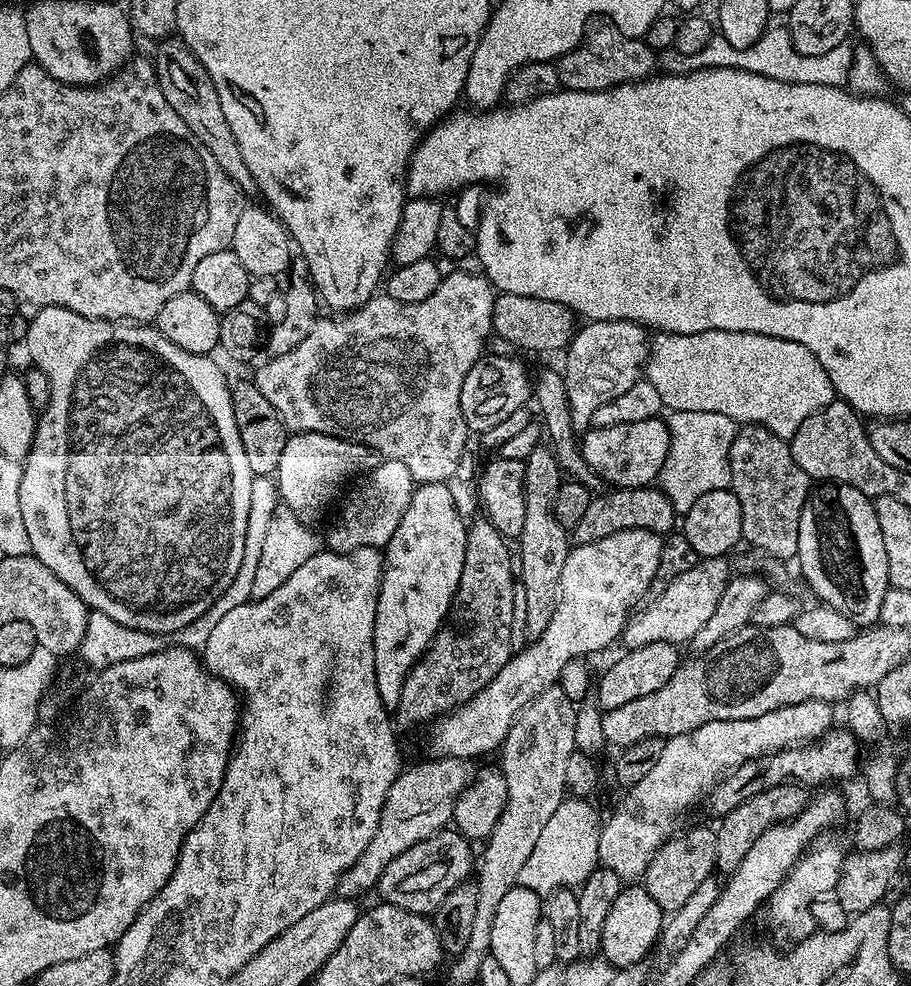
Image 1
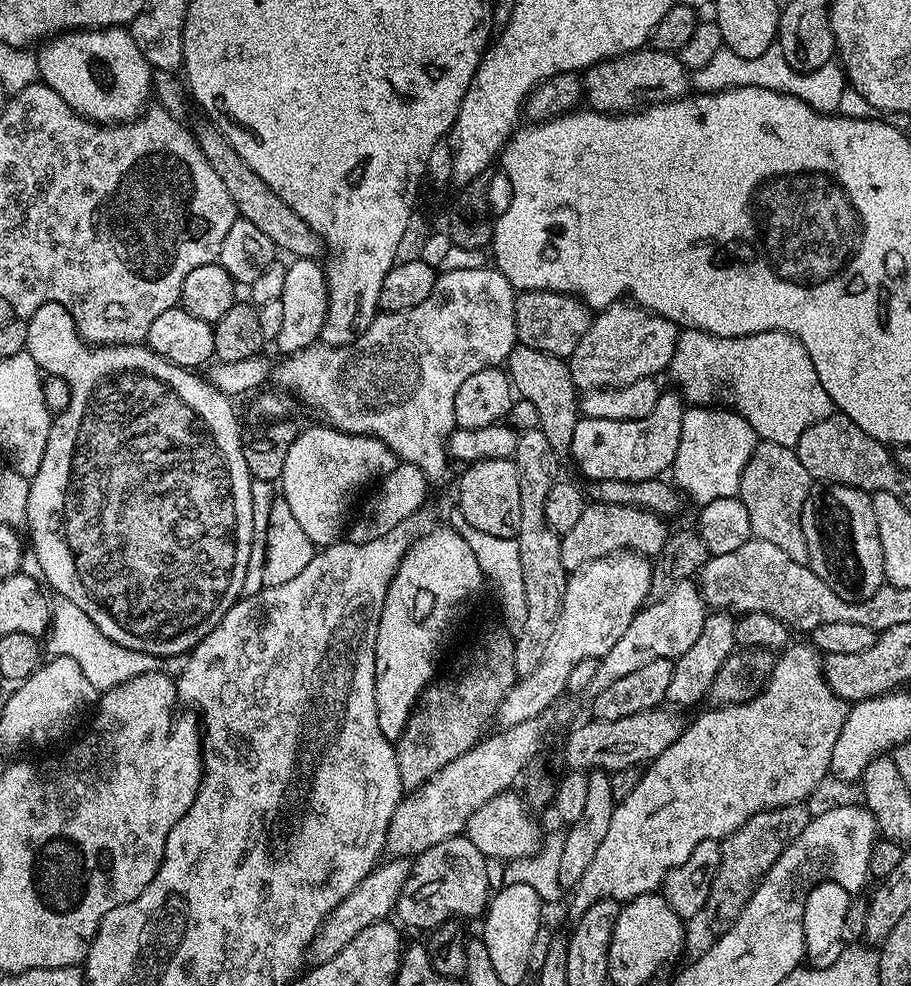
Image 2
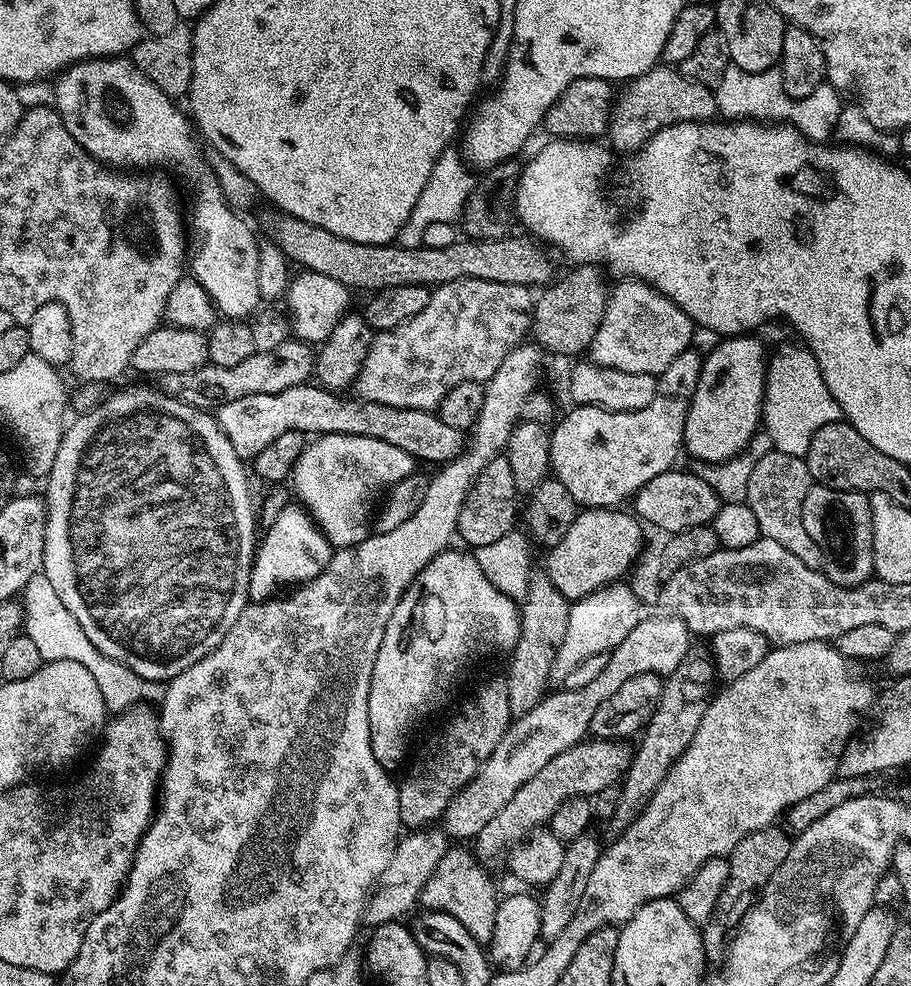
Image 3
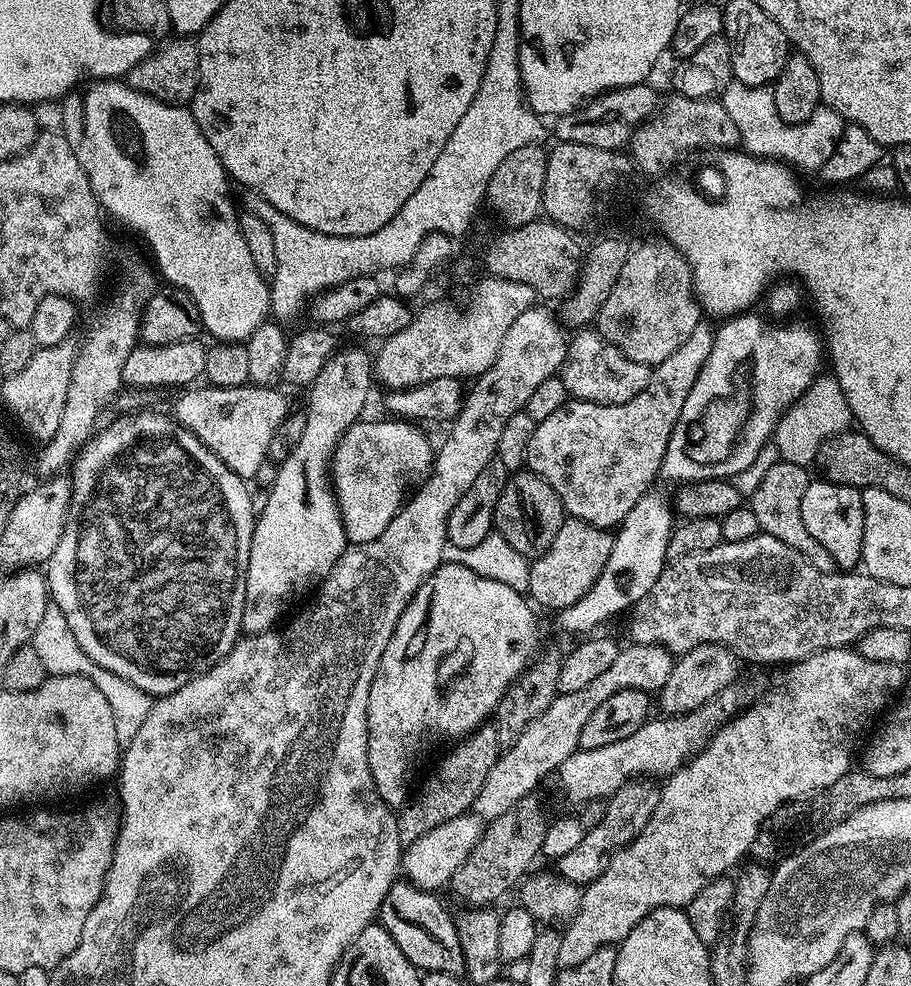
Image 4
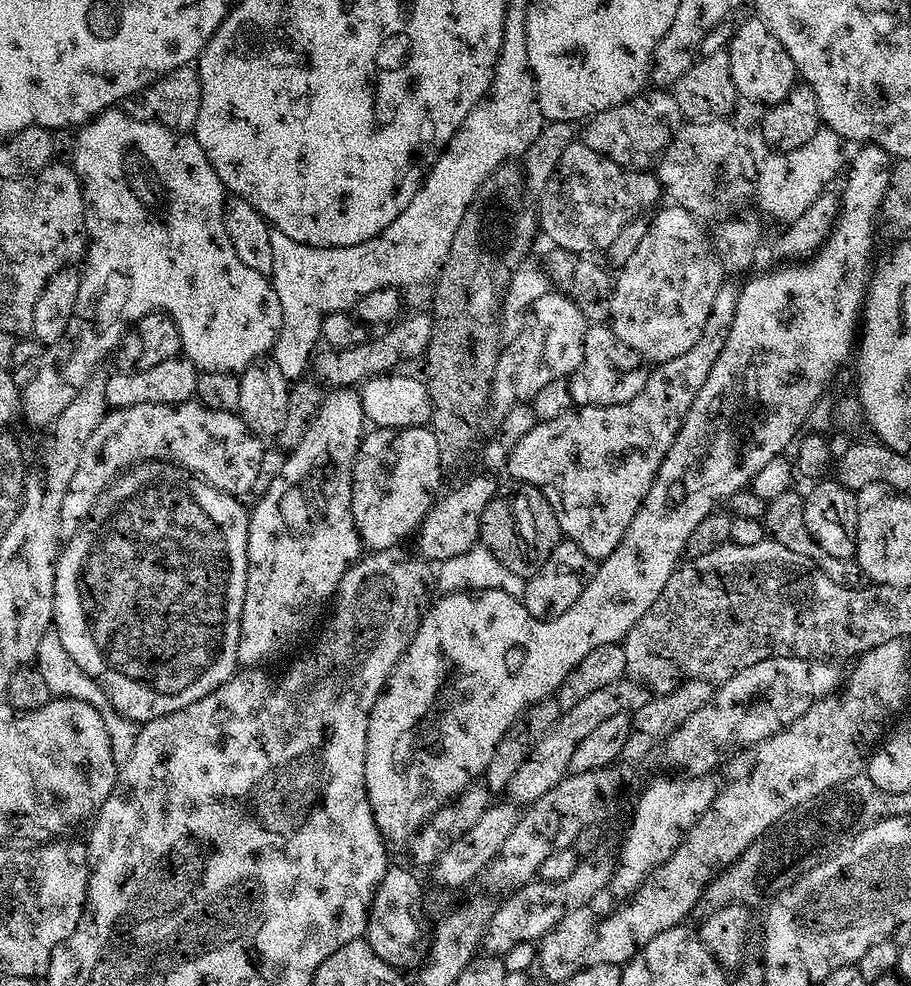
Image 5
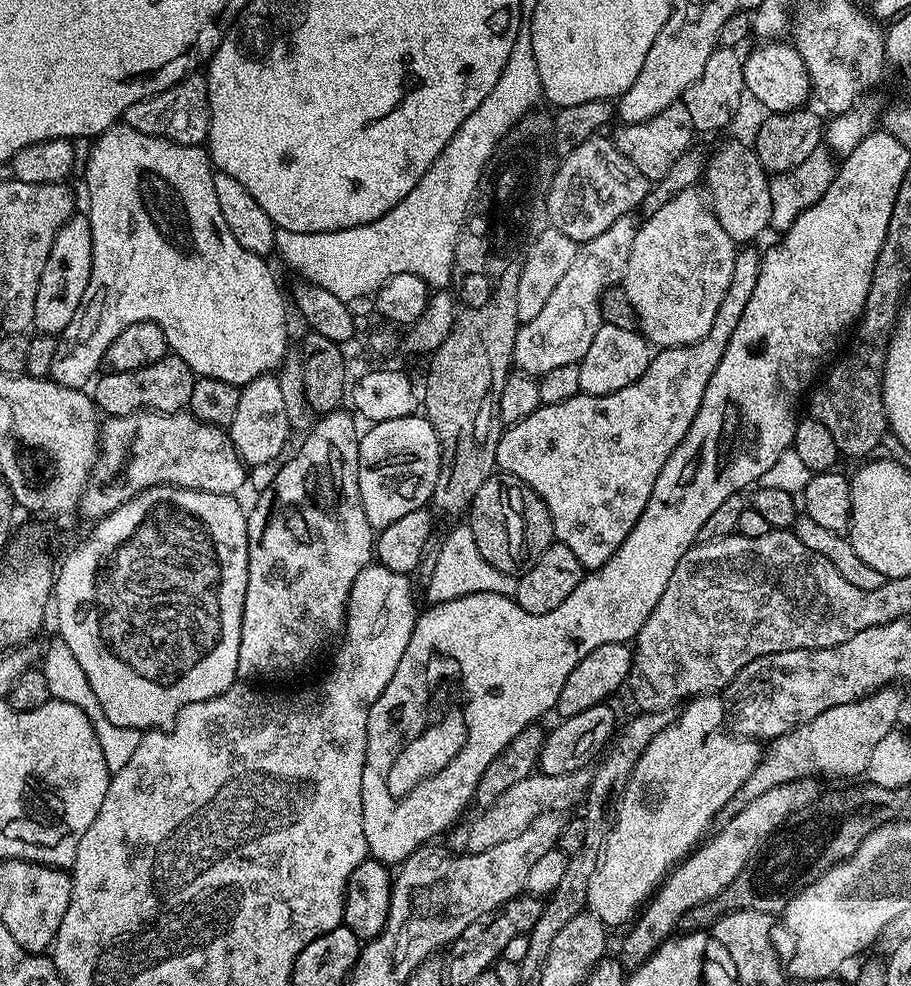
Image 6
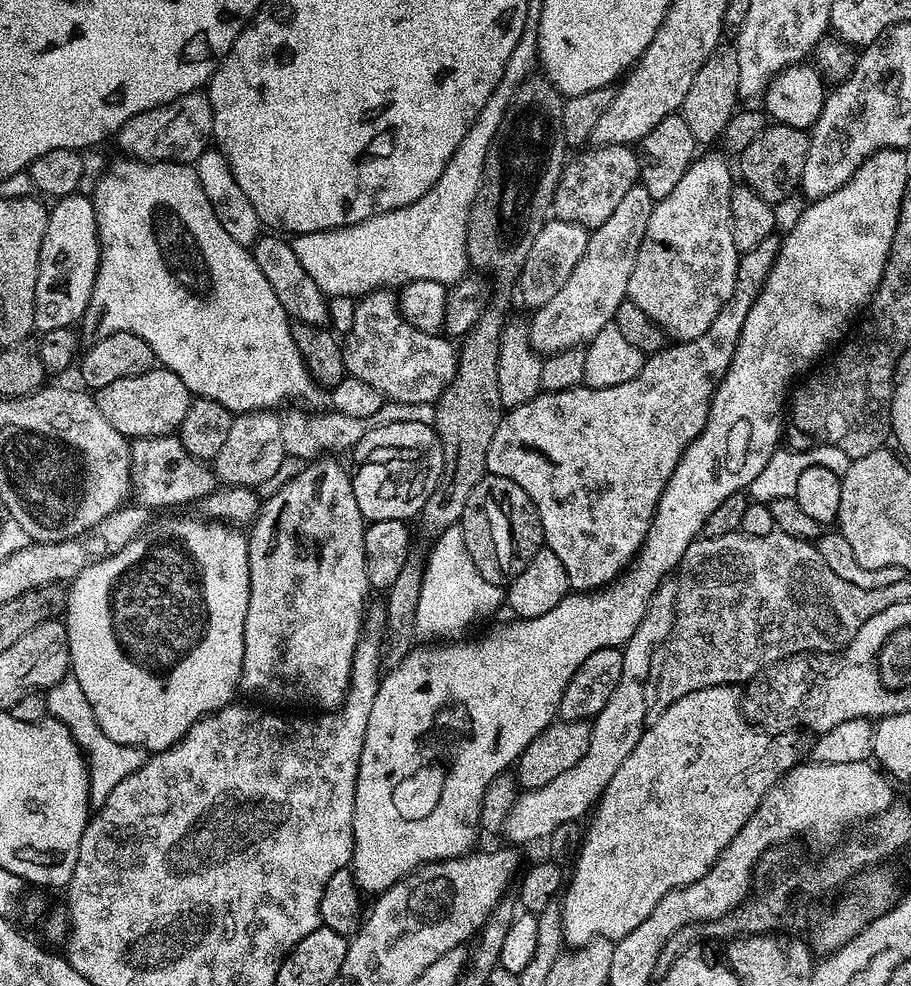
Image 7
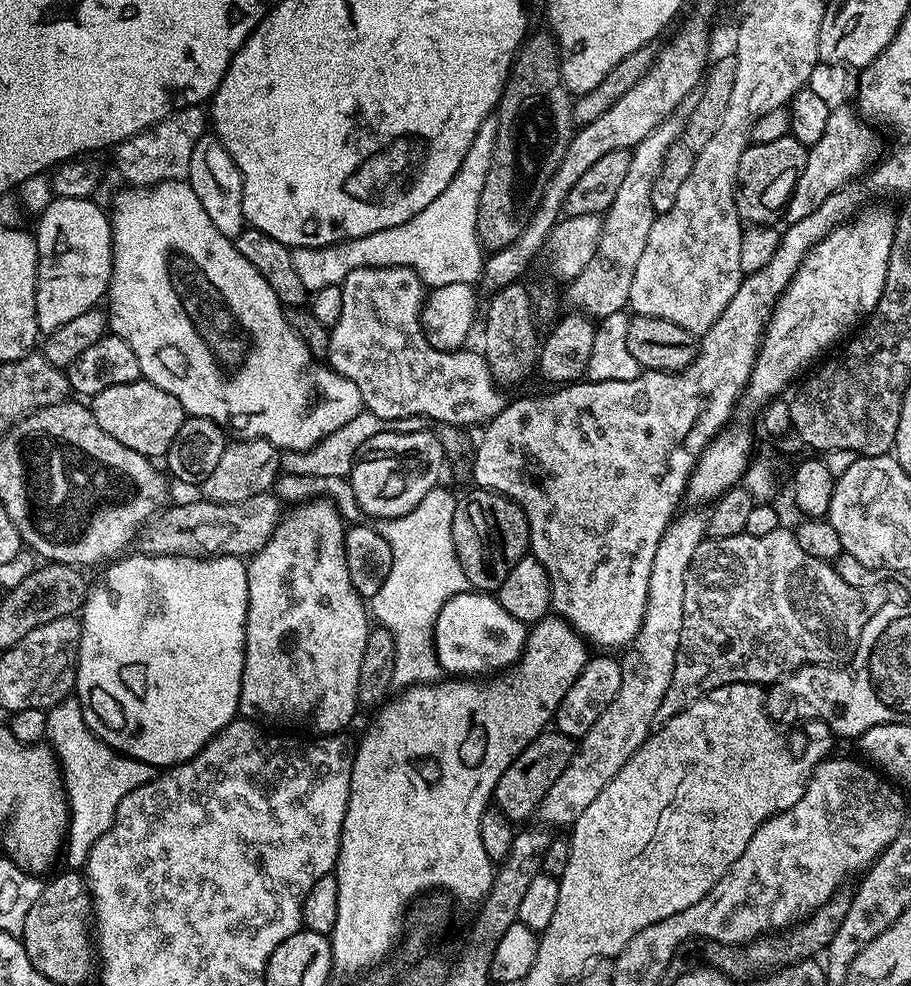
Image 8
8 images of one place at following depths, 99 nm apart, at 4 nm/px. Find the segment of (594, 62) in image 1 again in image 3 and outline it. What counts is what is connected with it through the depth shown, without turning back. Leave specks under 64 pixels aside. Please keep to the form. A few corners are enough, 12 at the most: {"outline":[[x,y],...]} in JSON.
{"outline":[[657,66],[619,89],[606,140],[639,150],[658,130],[717,115],[716,93]]}

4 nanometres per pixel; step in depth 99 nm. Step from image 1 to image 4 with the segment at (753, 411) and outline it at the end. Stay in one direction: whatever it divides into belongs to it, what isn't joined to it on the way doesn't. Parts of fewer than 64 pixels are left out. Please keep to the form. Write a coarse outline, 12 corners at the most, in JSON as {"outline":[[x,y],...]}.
{"outline":[[821,374],[788,407],[774,442],[780,459],[815,465],[853,424],[835,376]]}

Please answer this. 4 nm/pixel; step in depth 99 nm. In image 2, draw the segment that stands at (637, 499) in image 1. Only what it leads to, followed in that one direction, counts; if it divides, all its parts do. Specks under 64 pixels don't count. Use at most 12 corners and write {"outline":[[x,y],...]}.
{"outline":[[589,503],[561,535],[571,574],[598,558],[666,546],[665,517]]}

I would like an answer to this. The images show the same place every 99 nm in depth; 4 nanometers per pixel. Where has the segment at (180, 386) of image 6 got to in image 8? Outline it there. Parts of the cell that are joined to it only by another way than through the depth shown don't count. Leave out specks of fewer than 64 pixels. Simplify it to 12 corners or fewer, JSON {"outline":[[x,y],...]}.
{"outline":[[143,378],[91,397],[98,426],[163,457],[186,419],[174,394]]}

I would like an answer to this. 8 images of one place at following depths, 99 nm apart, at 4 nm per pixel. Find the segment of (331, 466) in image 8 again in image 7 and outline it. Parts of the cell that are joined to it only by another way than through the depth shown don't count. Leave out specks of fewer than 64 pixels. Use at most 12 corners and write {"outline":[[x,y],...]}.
{"outline":[[385,401],[354,418],[336,409],[281,417],[285,455],[351,451],[370,430],[433,427],[430,403]]}

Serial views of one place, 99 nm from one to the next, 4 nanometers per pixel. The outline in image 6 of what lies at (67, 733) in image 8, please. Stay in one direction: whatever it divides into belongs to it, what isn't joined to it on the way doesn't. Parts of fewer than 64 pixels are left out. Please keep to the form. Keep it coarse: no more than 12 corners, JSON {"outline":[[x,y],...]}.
{"outline":[[59,638],[42,652],[52,699],[92,719],[109,769],[141,733],[109,722],[78,658]]}

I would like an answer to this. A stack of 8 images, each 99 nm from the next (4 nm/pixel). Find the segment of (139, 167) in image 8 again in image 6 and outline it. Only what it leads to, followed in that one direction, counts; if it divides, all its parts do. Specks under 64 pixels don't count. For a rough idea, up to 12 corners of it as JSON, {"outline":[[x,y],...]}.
{"outline":[[208,77],[125,110],[123,123],[179,144],[208,139]]}

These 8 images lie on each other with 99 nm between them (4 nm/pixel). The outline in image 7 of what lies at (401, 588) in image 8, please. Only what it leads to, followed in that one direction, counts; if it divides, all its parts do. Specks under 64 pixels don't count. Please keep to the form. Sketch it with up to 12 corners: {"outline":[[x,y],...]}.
{"outline":[[459,525],[424,562],[416,632],[440,638],[498,609]]}

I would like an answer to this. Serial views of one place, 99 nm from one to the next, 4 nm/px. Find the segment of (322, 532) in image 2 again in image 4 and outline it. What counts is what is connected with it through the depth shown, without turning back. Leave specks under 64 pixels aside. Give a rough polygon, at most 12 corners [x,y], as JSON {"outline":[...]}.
{"outline":[[361,418],[330,479],[344,532],[378,538],[428,479],[434,444],[400,418]]}

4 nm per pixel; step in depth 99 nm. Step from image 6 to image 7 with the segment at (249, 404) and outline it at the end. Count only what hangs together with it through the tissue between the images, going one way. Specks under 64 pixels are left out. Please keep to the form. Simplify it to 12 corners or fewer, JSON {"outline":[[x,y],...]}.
{"outline":[[272,410],[237,415],[216,455],[225,485],[256,490],[285,457]]}

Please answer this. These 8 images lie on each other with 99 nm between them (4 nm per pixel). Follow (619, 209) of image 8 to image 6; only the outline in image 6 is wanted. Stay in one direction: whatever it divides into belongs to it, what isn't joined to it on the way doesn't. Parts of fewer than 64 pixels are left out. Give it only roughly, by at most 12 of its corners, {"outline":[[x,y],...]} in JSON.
{"outline":[[635,215],[577,247],[512,363],[539,378],[579,364],[623,281]]}

